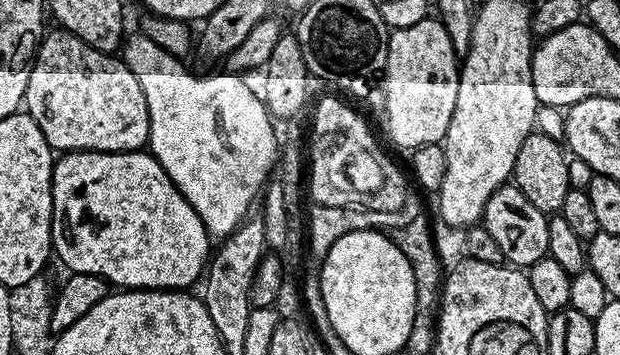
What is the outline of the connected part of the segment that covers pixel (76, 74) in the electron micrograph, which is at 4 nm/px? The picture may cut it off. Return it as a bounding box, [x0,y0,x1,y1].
[25,28,151,153]

